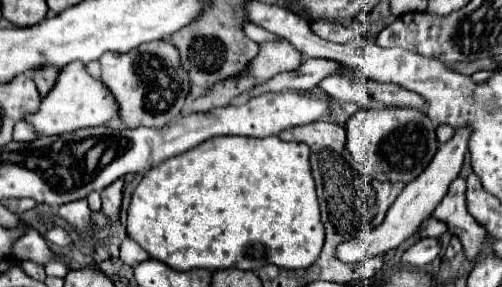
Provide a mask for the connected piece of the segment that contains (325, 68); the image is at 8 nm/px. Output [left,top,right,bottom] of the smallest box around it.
[253,58,347,96]

